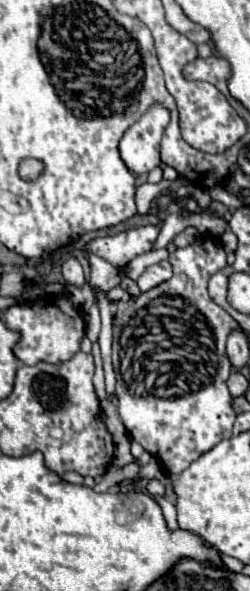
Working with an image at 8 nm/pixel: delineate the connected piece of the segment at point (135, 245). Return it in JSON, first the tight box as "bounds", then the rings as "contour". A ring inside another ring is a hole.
{"bounds":[92,226,160,268],"contour":[[[140,226],[114,236],[96,238],[92,240],[92,252],[100,254],[100,258],[104,258],[116,268],[128,266],[132,258],[152,250],[158,238],[158,232],[160,232],[158,226]]]}

